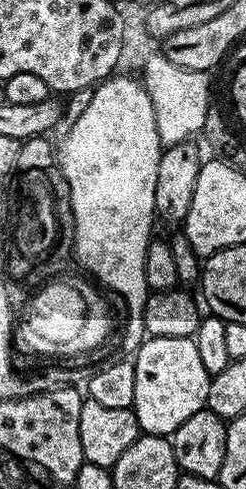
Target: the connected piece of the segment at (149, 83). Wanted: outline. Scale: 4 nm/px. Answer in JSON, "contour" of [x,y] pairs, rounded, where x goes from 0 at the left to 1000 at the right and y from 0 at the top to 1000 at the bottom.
{"contour":[[[667,110],[610,115],[577,139],[569,170],[593,182],[602,200],[618,200],[618,225],[634,233],[634,266],[663,297],[748,292],[801,280],[837,258],[837,241],[858,235],[854,162],[833,147],[748,143],[715,127],[683,127]]]}

